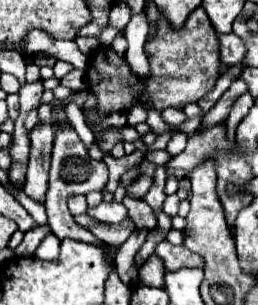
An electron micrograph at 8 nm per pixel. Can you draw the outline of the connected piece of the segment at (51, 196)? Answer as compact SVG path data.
M62 120L58 124L56 130L56 138L54 138L54 148L52 148L52 168L50 168L50 186L46 192L46 214L48 214L48 226L52 228L52 232L64 240L64 238L78 238L80 242L98 242L100 246L104 246L100 240L96 240L96 236L92 236L84 226L78 226L72 218L72 214L68 212L66 206L66 198L70 194L88 194L92 190L102 190L108 182L108 166L104 162L92 160L82 144L82 140L78 138L76 130L70 126L68 120Z

